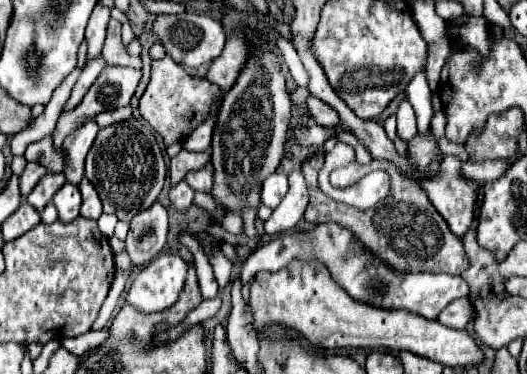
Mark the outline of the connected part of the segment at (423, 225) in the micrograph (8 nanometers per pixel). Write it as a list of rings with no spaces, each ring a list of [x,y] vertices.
[[[316,154],[308,158],[302,166],[302,174],[306,178],[308,190],[310,190],[310,204],[306,208],[304,220],[308,224],[320,224],[320,222],[340,222],[344,228],[352,230],[372,252],[376,252],[382,260],[392,264],[392,268],[402,272],[446,272],[446,274],[462,274],[464,266],[468,266],[468,260],[464,256],[460,240],[450,232],[446,220],[438,214],[438,210],[428,200],[428,194],[418,182],[404,180],[392,162],[373,159],[370,166],[376,166],[376,170],[383,170],[392,176],[392,190],[390,196],[384,200],[384,204],[378,204],[372,210],[356,210],[346,204],[338,204],[324,196],[318,188],[318,172],[322,168],[324,154]]]

